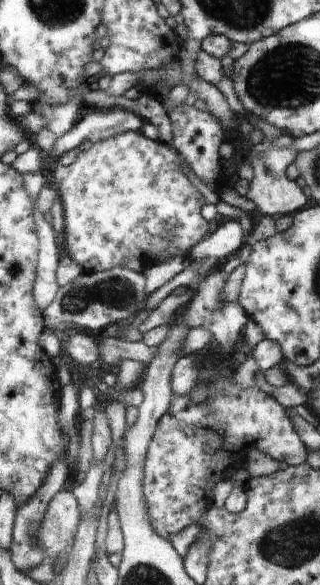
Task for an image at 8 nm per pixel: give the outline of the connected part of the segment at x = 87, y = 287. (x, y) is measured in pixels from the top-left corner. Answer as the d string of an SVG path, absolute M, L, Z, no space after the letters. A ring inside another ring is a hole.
M128 269L102 270L101 272L85 272L72 283L62 285L55 293L52 303L42 312L45 325L56 329L60 323L72 323L76 327L88 331L100 331L122 319L130 319L146 307L146 276L140 271Z

